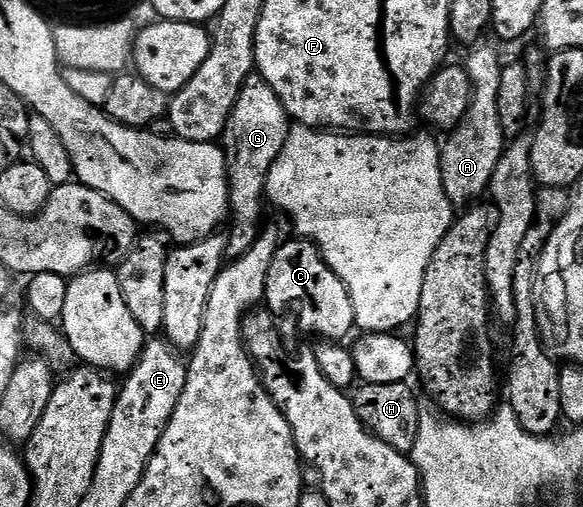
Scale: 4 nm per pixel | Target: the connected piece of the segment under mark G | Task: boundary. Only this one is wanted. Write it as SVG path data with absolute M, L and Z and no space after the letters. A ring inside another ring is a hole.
M254 73L245 81L244 88L241 89L239 99L236 100L235 107L228 119L228 125L221 136L221 145L225 151L225 162L229 168L229 205L231 215L231 225L233 227L230 233L227 233L227 244L225 246L225 255L229 261L239 259L255 243L261 232L259 223L263 215L263 203L265 204L265 185L266 177L269 174L270 167L274 159L278 157L289 138L291 128L291 119L278 99L270 85L263 80L260 74Z

